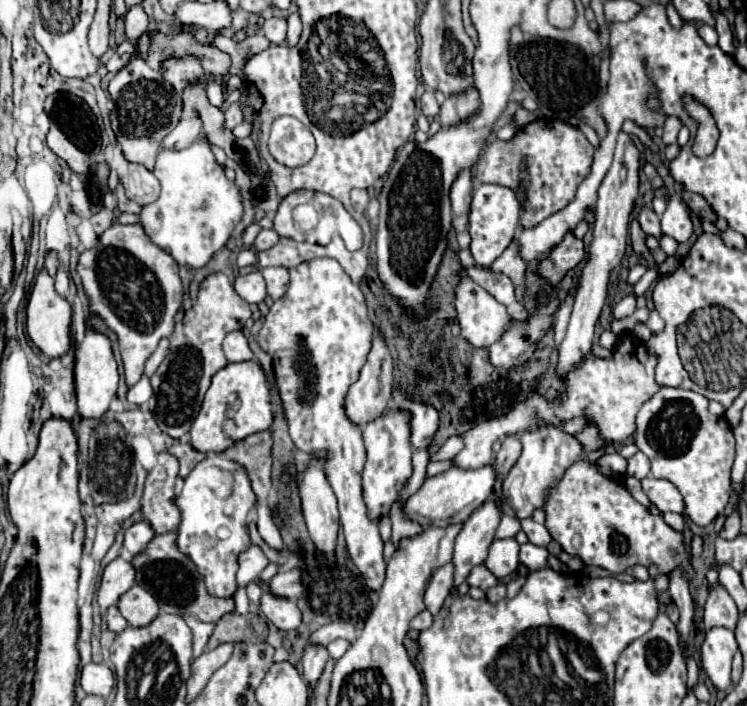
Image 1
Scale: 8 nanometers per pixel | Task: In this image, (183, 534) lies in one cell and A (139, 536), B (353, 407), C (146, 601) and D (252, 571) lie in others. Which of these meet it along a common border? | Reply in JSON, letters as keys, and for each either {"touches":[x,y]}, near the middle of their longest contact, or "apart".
{"A":"apart","B":"apart","C":"apart","D":{"touches":[237,565]}}

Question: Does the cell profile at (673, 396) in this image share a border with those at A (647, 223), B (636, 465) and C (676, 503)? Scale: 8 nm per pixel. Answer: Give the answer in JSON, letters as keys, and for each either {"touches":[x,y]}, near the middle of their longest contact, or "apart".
{"A":"apart","B":{"touches":[648,460]},"C":{"touches":[674,486]}}

